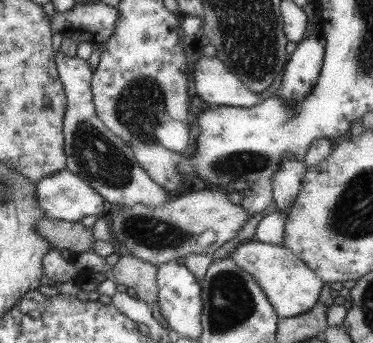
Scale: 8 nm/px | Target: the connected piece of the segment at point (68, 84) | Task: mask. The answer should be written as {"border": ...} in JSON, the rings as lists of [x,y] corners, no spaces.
{"border":[[[58,50],[56,68],[60,81],[67,96],[67,110],[63,117],[63,148],[65,150],[65,169],[88,182],[89,188],[114,206],[153,206],[159,208],[169,194],[157,186],[149,178],[148,172],[139,165],[132,147],[105,128],[100,117],[96,114],[96,106],[92,100],[92,76],[89,62],[76,56],[68,58]]]}

